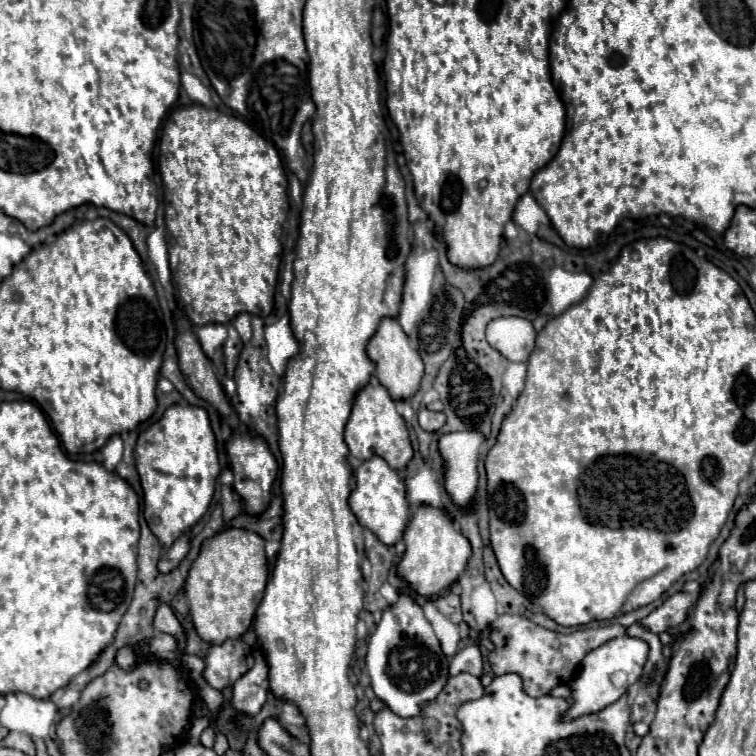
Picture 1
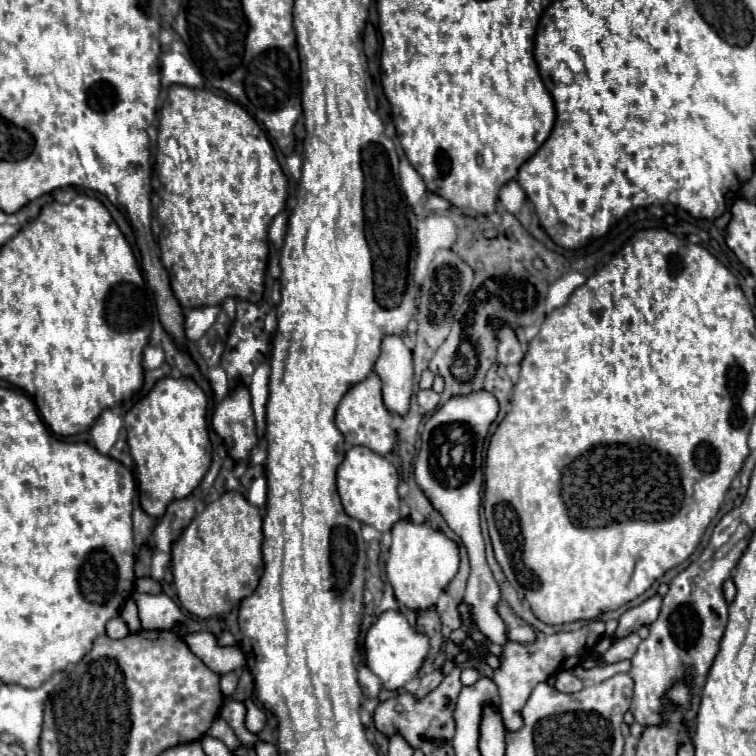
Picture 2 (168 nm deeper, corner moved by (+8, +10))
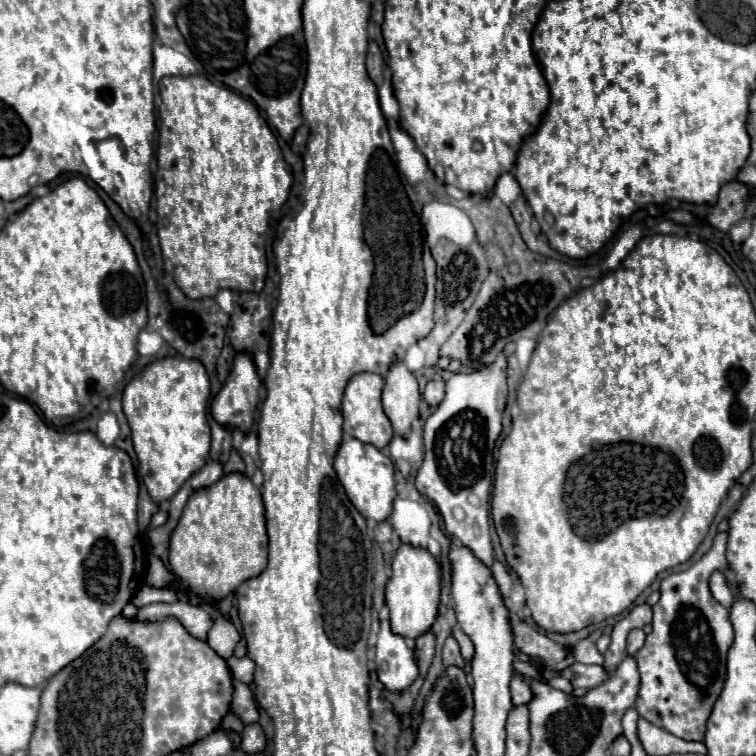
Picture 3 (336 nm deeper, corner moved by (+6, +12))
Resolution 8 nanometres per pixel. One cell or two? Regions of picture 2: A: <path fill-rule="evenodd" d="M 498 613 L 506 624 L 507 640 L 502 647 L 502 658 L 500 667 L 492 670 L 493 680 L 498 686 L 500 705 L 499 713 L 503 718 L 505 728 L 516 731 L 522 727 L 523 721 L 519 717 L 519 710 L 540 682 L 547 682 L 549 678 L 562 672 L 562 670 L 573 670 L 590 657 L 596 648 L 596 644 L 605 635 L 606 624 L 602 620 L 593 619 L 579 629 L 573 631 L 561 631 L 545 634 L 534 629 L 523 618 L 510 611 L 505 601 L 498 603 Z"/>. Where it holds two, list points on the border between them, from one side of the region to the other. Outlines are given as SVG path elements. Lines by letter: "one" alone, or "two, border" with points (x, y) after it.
A: two, border (535, 629), (534, 638), (529, 642), (521, 642), (509, 636), (507, 637)

